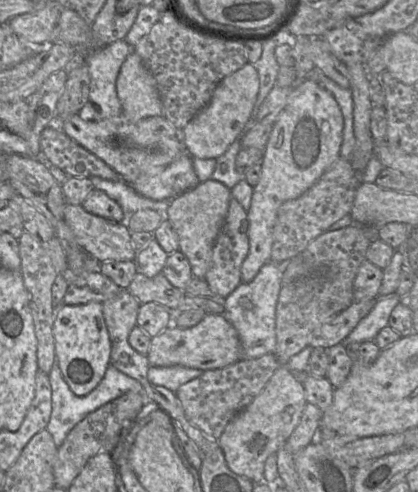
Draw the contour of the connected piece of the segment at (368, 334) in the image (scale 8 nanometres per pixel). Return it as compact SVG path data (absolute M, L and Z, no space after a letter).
M396 293L387 296L377 296L376 299L372 310L359 321L343 342L346 346L365 341L374 341L378 332L388 325L389 317L394 307L402 301Z

